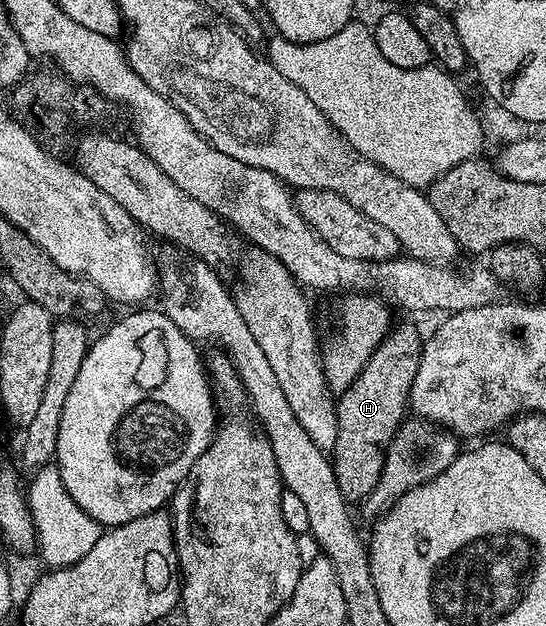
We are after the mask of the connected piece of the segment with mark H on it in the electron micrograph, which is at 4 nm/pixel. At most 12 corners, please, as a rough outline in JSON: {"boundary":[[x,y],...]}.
{"boundary":[[397,325],[336,401],[339,492],[364,503],[406,421],[423,334]]}

